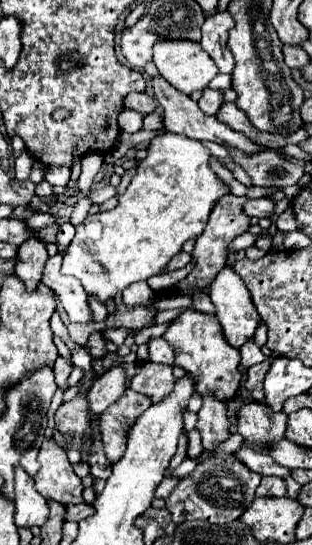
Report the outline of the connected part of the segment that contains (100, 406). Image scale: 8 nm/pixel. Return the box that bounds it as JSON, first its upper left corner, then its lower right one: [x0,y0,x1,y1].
[89,367,125,415]

